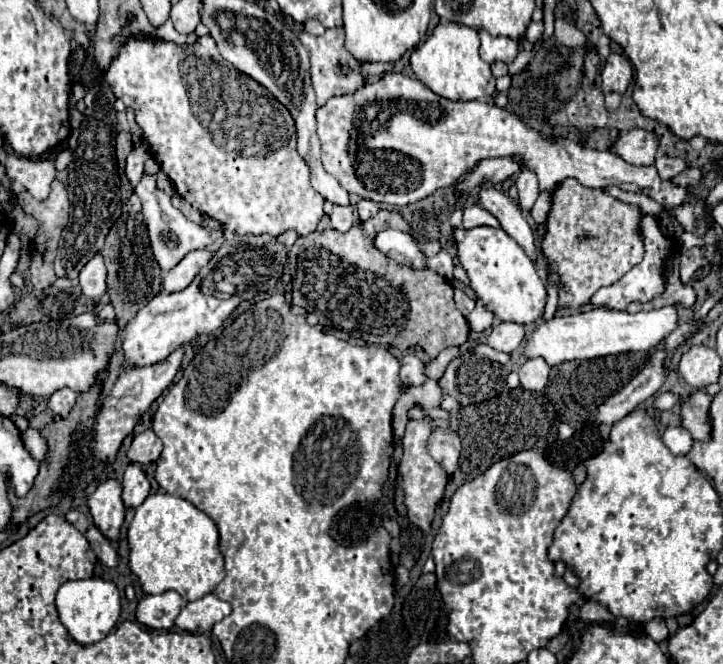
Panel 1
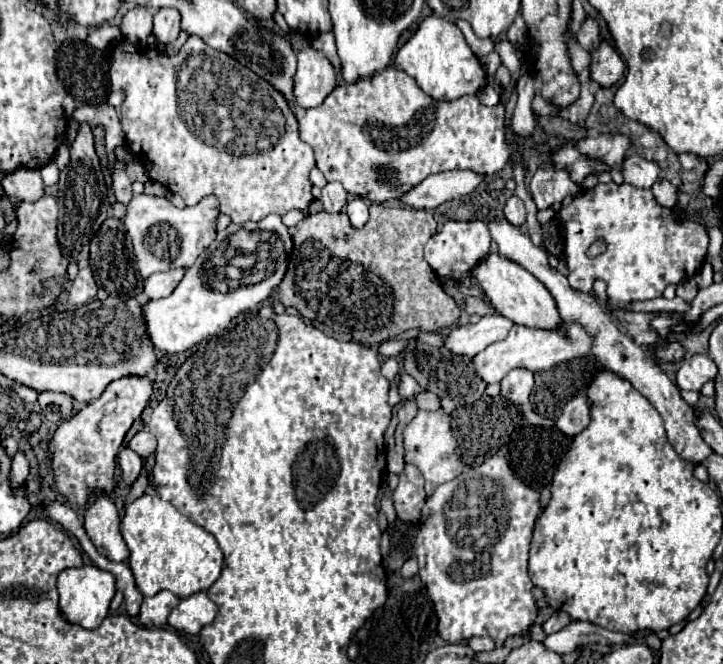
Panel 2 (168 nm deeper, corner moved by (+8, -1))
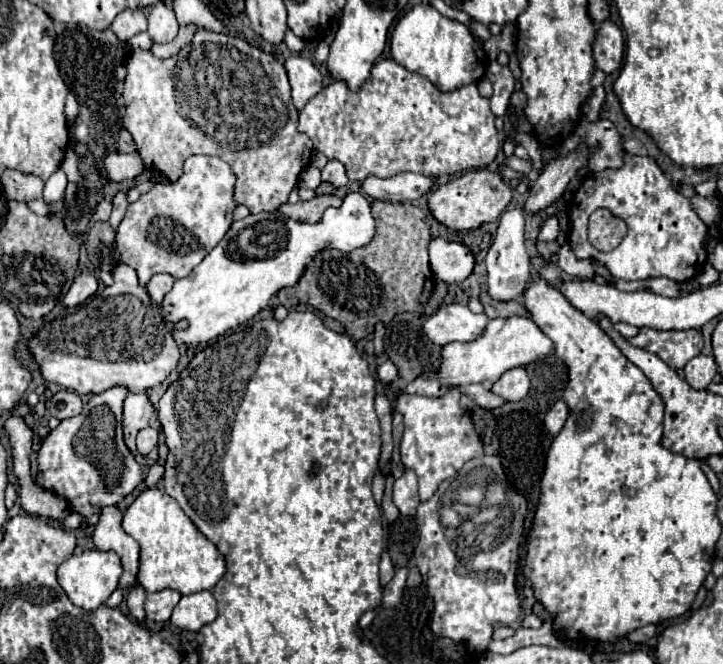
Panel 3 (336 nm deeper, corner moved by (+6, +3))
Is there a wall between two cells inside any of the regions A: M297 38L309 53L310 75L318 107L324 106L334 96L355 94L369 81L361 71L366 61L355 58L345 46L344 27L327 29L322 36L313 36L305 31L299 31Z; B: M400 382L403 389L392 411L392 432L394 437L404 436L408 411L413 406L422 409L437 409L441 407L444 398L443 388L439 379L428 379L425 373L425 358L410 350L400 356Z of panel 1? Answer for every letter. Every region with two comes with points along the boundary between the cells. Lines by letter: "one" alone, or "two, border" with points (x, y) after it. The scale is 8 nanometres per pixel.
A: one
B: two, border (427, 378), (421, 384), (403, 386)

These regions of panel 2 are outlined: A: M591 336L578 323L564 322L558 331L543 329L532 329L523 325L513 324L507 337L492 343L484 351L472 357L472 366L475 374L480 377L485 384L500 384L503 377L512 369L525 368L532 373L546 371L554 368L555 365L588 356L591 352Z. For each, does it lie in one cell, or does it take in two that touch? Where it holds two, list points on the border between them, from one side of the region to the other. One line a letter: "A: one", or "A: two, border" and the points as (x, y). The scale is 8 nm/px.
A: one

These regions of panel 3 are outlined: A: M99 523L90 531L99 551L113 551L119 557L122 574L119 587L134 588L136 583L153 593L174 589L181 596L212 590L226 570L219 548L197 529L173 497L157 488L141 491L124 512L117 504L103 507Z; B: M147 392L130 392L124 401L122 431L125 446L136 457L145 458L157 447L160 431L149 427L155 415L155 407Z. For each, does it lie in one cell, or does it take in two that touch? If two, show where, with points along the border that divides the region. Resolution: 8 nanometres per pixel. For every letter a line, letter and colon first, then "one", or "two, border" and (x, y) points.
A: two, border (124, 512), (121, 527), (139, 546), (138, 570), (135, 577), (137, 582)
B: two, border (148, 426), (145, 426), (135, 438), (136, 451), (139, 457)

